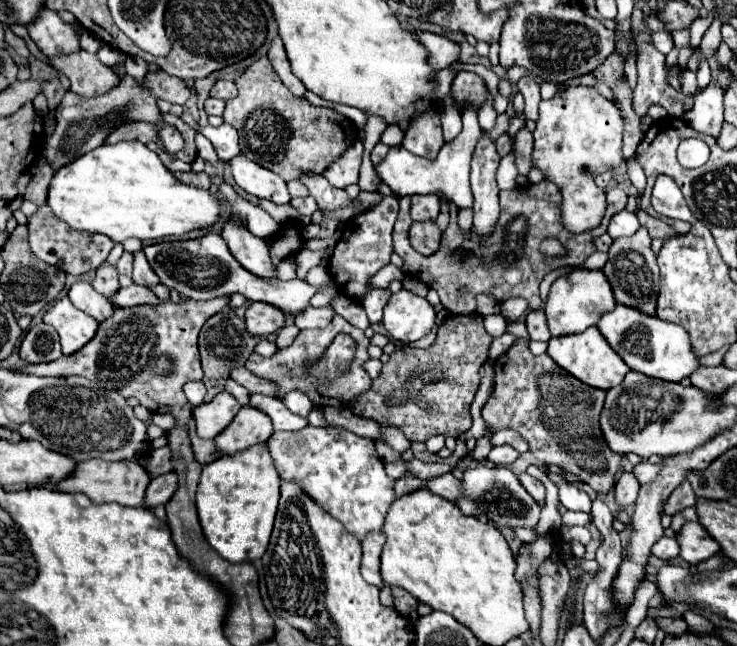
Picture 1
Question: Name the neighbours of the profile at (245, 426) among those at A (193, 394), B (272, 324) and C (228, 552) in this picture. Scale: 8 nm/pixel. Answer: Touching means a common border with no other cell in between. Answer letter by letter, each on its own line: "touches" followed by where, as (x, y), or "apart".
A: apart
B: apart
C: touches (243, 450)

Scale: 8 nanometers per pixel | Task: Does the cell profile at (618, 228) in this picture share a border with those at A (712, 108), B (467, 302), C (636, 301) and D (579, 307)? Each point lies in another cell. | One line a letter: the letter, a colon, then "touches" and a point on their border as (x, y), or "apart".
A: apart
B: touches (611, 217)
C: touches (626, 236)
D: apart

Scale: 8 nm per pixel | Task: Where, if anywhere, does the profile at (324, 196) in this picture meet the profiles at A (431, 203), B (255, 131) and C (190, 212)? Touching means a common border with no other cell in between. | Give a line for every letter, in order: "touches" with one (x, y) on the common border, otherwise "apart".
A: apart
B: touches (311, 171)
C: apart

